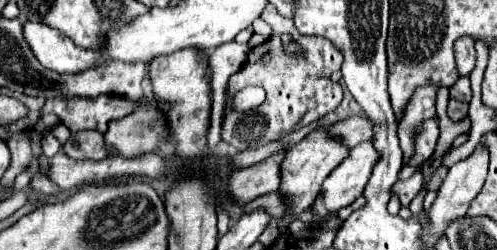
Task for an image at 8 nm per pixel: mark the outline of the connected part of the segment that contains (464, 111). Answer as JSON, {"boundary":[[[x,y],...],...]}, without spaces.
{"boundary":[[[454,99],[449,100],[447,106],[448,117],[454,121],[460,121],[468,115],[469,103],[461,102]]]}

